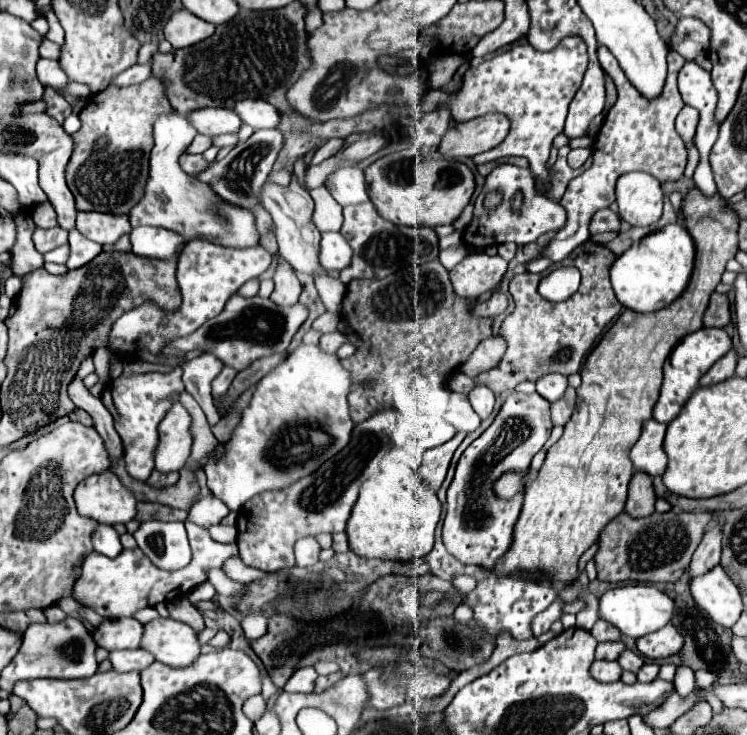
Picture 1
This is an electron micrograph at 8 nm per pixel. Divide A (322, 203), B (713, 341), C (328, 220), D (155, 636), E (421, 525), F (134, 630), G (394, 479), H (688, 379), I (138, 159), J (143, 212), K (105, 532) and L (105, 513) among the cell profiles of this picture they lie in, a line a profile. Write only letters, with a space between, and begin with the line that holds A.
A C
B H
D
E G
F
I
J
K
L

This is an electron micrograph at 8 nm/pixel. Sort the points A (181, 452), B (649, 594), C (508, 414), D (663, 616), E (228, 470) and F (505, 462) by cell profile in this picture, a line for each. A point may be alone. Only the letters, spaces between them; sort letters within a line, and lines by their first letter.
A
B D
C F
E

